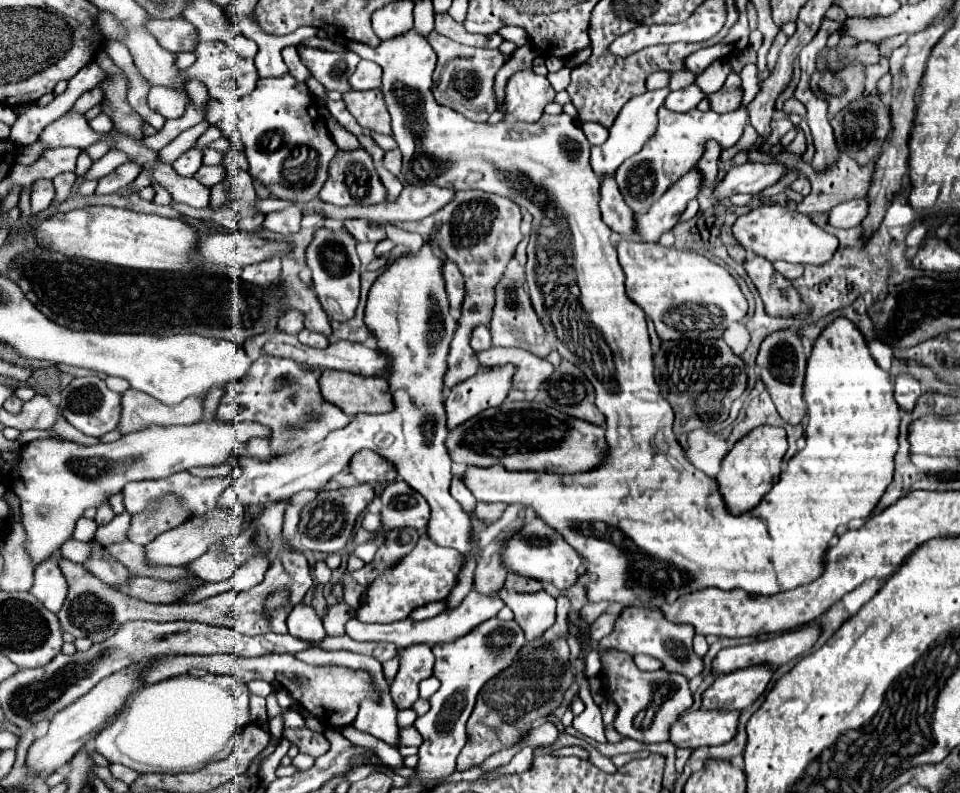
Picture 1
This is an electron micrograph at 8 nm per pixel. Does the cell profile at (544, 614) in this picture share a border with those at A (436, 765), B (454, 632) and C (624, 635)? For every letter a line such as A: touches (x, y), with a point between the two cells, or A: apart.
A: touches (520, 628)
B: touches (502, 600)
C: apart

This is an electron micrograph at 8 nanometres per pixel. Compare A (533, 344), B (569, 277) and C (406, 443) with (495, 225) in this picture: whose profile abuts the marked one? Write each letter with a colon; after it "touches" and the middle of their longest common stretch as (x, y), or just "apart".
A: touches (494, 299)
B: touches (493, 193)
C: touches (448, 353)

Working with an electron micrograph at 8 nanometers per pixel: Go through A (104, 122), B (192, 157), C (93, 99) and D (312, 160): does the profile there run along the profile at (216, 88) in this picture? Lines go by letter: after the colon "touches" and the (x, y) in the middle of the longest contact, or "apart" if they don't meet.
A: apart
B: apart
C: apart
D: touches (253, 89)

